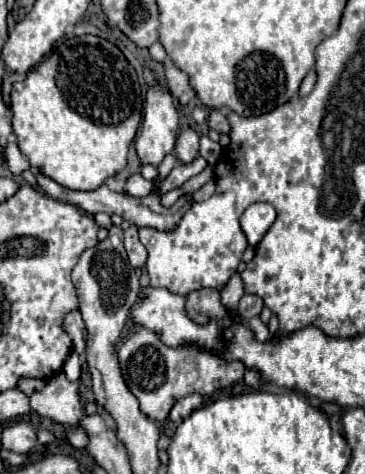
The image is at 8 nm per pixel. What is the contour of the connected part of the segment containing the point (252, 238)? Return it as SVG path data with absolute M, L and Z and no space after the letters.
M251 204L241 216L241 228L247 236L249 246L257 246L275 220L275 208L271 204Z

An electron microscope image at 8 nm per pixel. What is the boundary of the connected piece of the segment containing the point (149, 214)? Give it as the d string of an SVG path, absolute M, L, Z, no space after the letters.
M167 154L167 158L163 158L163 162L159 164L159 176L153 180L153 182L155 182L155 190L153 190L151 194L143 196L143 198L133 198L133 196L127 196L127 194L123 194L123 192L113 192L113 190L107 188L107 184L103 184L103 186L99 186L97 190L91 190L91 192L67 190L65 186L53 182L51 178L47 178L47 176L43 176L43 174L37 176L37 182L39 182L39 186L43 188L43 192L45 192L47 196L51 196L51 198L55 198L55 200L69 202L69 204L73 204L73 206L85 210L87 214L97 214L97 212L105 212L105 214L119 214L119 216L127 218L131 224L135 224L135 226L151 226L151 228L157 228L157 230L171 230L171 228L175 226L175 222L185 214L185 210L191 208L189 204L185 206L185 202L181 202L181 200L179 200L177 204L173 204L171 208L163 208L163 206L161 206L159 188L161 188L163 180L167 178L167 174L173 170L175 162L177 162L177 158L175 158L173 154Z

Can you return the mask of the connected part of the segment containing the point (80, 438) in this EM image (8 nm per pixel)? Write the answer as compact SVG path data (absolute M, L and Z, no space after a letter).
M81 428L69 430L69 432L67 432L67 440L69 440L69 444L71 444L75 450L83 450L83 448L87 446L87 434L85 434Z

